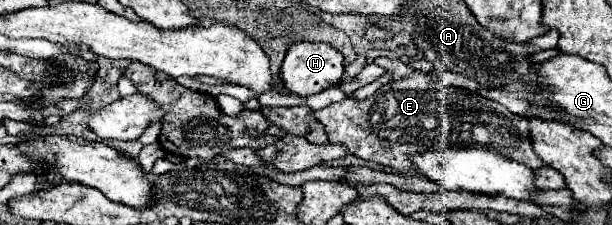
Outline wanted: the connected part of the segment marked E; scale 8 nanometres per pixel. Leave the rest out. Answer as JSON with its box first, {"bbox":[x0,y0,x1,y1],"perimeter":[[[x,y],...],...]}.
{"bbox":[312,76,546,174],"perimeter":[[[408,76],[406,80],[384,84],[364,100],[344,98],[312,114],[326,128],[326,136],[332,144],[344,142],[350,154],[390,166],[402,174],[418,174],[412,156],[434,150],[434,144],[436,148],[492,150],[534,170],[546,166],[532,148],[530,120],[512,114],[502,104],[494,104],[480,94],[430,84],[430,80],[422,80],[422,76]]]}

